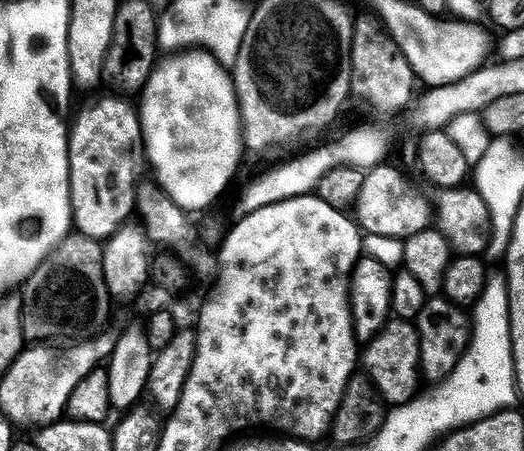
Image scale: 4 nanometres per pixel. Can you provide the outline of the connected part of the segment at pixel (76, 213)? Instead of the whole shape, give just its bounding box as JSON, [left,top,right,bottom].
[68,98,146,242]

